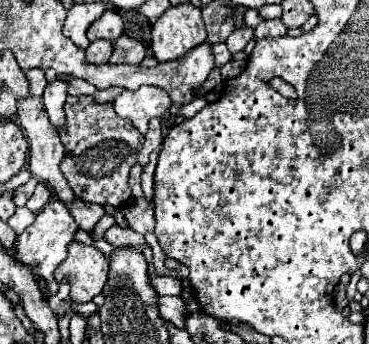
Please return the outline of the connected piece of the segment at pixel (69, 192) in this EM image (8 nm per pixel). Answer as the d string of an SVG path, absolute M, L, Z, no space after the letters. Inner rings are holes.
M31 69L25 73L29 83L31 83L31 97L25 99L25 101L19 101L19 111L17 111L17 119L19 119L19 125L25 129L25 135L29 139L29 169L31 173L39 179L39 181L45 181L57 197L61 197L63 203L75 203L77 201L77 195L73 195L73 189L69 187L67 179L61 175L61 161L65 159L65 147L57 135L57 131L53 129L53 125L49 123L47 119L47 113L43 111L43 101L41 101L41 95L43 95L43 89L47 85L45 81L45 75L39 71L39 69Z

